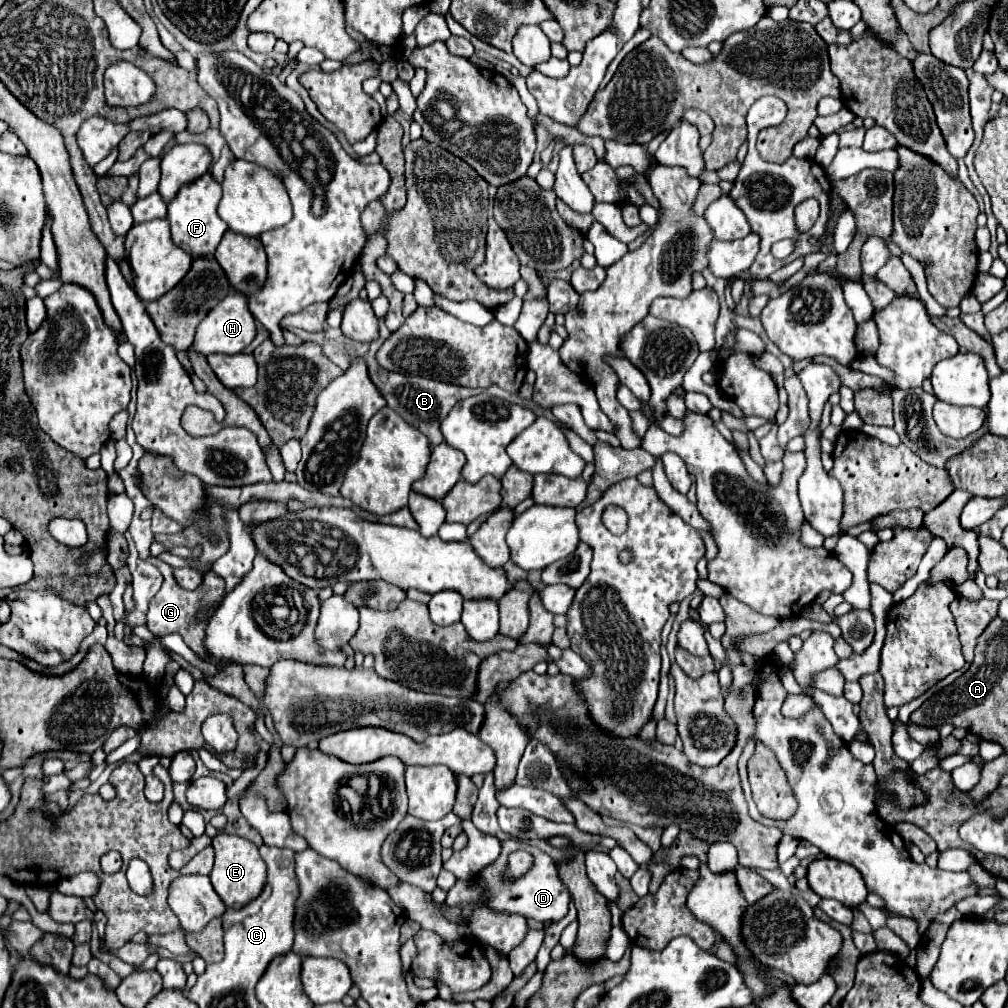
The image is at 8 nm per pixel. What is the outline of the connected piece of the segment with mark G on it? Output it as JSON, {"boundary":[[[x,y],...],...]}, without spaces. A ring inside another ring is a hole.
{"boundary":[[[150,555],[147,560],[153,560],[154,564],[159,568],[162,575],[164,575],[164,583],[162,583],[162,589],[154,595],[154,599],[150,601],[150,611],[148,611],[148,623],[146,627],[154,633],[154,635],[168,635],[168,633],[178,633],[182,635],[184,643],[200,657],[204,657],[204,637],[206,637],[206,625],[208,621],[198,621],[196,615],[204,609],[216,609],[220,605],[220,601],[224,599],[224,591],[226,591],[226,585],[224,585],[224,579],[212,571],[208,571],[202,579],[202,583],[198,585],[198,589],[194,591],[188,591],[188,589],[182,589],[180,585],[176,585],[176,579],[174,579],[173,568]]]}

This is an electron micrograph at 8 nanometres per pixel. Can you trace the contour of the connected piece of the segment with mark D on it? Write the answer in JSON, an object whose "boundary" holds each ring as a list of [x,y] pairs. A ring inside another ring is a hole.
{"boundary":[[[512,839],[502,841],[502,855],[490,867],[486,867],[480,873],[478,879],[488,889],[488,903],[492,905],[492,909],[500,909],[500,911],[506,911],[506,913],[520,913],[522,917],[532,917],[532,919],[542,921],[542,923],[544,921],[560,921],[568,913],[570,893],[568,893],[566,885],[560,881],[552,857],[548,853],[536,849],[536,847],[520,845],[520,843],[512,841]],[[518,849],[526,849],[534,857],[534,863],[516,881],[514,879],[504,879],[504,871],[508,867],[508,855],[518,851]]]}

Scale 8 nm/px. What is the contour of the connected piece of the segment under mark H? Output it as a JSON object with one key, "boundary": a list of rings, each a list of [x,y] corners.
{"boundary":[[[230,293],[198,325],[192,347],[194,347],[196,353],[200,353],[204,357],[214,355],[214,353],[220,353],[220,355],[236,355],[236,353],[242,353],[252,343],[254,337],[256,337],[256,325],[254,325],[252,313],[248,309],[246,297],[240,297],[240,293]]]}

